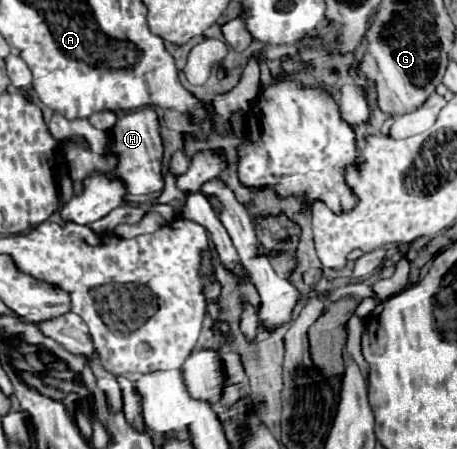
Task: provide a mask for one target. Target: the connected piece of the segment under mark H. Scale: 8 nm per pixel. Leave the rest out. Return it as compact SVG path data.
M146 106L124 112L124 116L118 118L118 122L114 124L110 136L112 136L110 152L116 154L116 168L108 176L122 180L128 196L144 196L144 194L160 192L164 188L164 178L162 178L164 142L160 136L160 122L156 110L152 106Z

